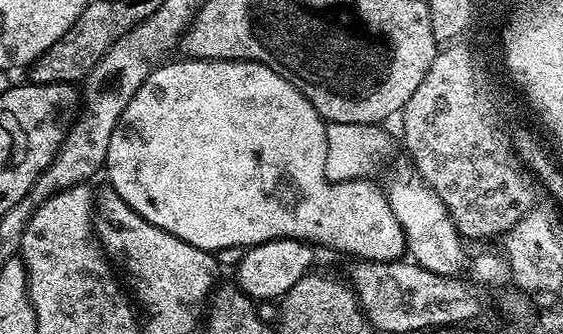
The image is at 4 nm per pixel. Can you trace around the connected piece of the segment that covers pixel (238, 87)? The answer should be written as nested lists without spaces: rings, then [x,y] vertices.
[[[193,59],[171,60],[153,69],[144,79],[140,91],[132,95],[132,103],[122,116],[122,122],[112,131],[112,139],[108,143],[108,155],[104,166],[105,176],[110,176],[109,188],[128,203],[148,223],[184,239],[189,245],[198,249],[215,251],[220,248],[255,246],[278,238],[299,238],[315,246],[327,245],[338,253],[351,253],[351,258],[364,261],[396,261],[407,252],[406,236],[396,215],[390,206],[390,200],[383,190],[373,185],[373,180],[330,181],[324,171],[326,162],[326,127],[321,115],[276,71],[264,67],[255,61],[195,61]]]

